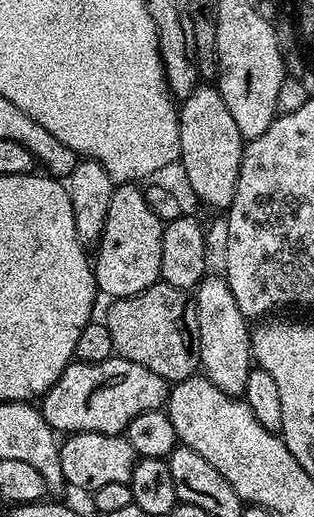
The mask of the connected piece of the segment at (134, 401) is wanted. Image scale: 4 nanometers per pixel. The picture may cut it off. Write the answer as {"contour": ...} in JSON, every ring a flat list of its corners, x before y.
{"contour":[[119,356,101,362,73,360,44,394,42,411,52,429,64,430,65,435,82,432,123,435,134,416,161,409,167,403,169,389,169,383,150,372,150,368]]}

